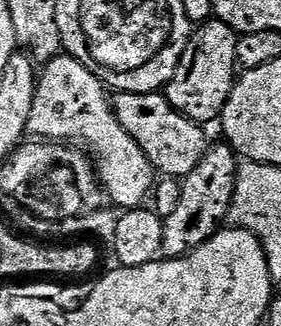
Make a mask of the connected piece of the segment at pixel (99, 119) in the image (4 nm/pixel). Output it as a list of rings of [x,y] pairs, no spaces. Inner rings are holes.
[[[60,54],[54,60],[45,61],[38,73],[32,118],[28,118],[26,130],[31,137],[47,142],[83,144],[98,163],[96,171],[109,203],[111,200],[118,210],[141,208],[153,193],[156,173],[152,162],[148,162],[144,150],[136,146],[136,138],[120,126],[106,85],[74,56]]]

